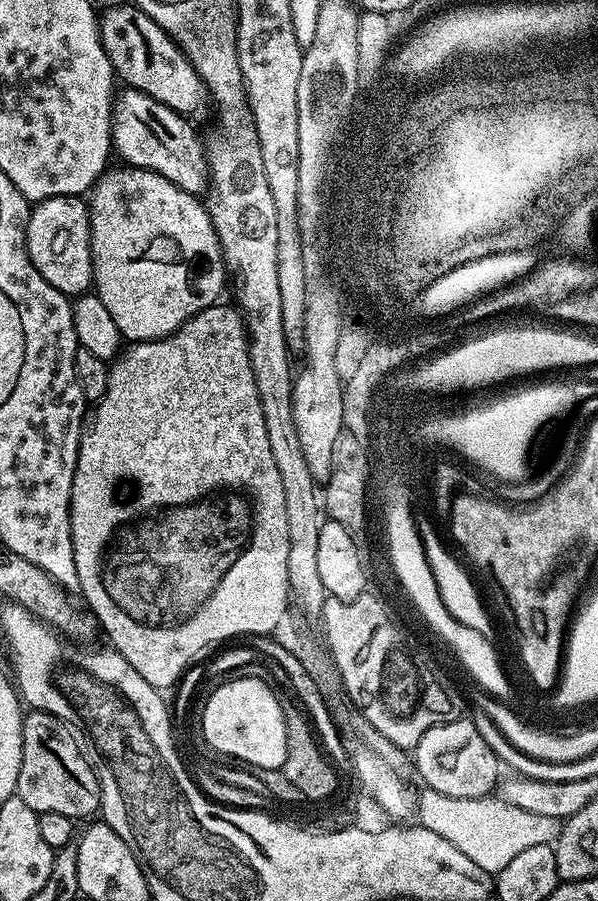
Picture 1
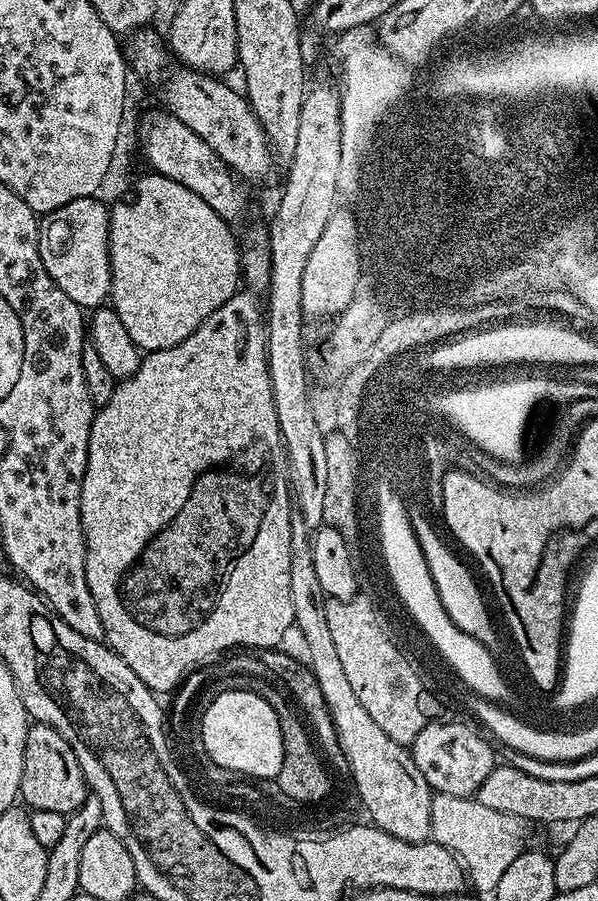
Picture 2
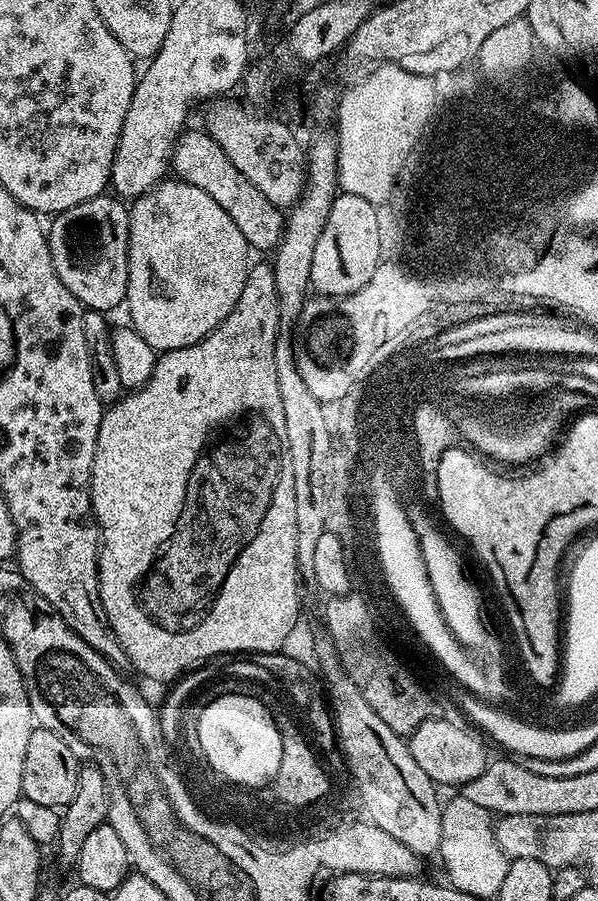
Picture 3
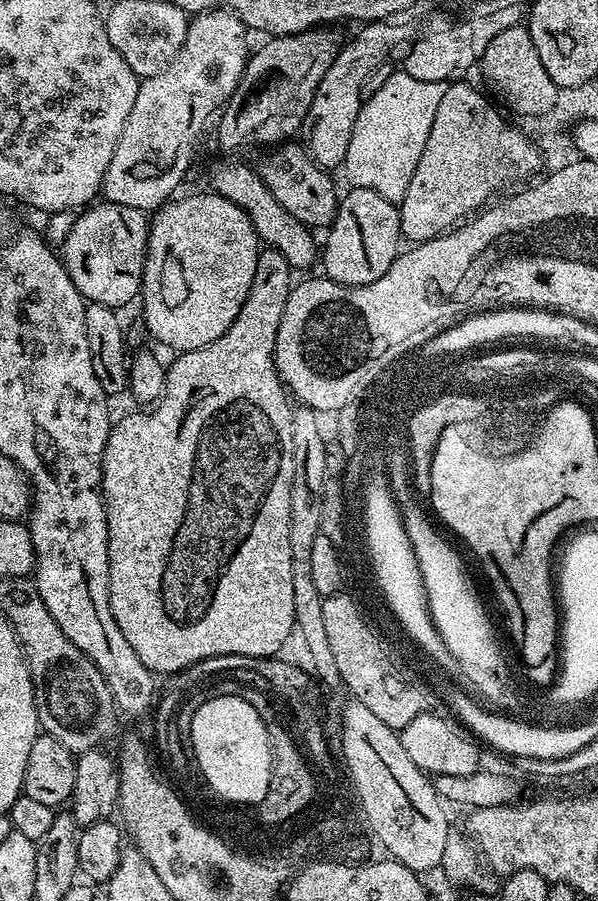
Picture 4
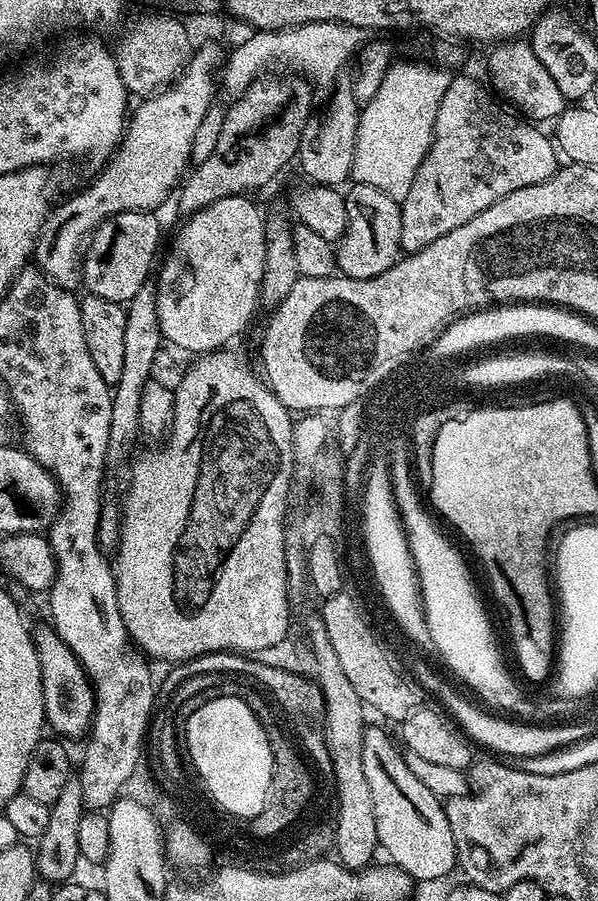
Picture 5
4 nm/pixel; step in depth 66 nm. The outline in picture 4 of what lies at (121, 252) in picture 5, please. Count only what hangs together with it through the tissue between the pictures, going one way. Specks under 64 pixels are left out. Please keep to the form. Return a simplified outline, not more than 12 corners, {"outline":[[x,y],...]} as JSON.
{"outline":[[93,203],[73,219],[64,269],[88,304],[139,297],[149,223]]}

